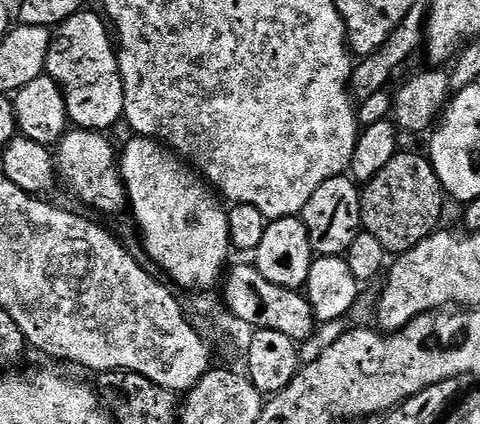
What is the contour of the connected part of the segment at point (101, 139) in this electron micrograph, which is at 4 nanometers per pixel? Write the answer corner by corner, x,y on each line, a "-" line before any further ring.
69,130
68,134
60,140
54,151
54,162
58,168
61,180
68,182
68,187
88,207
101,211
104,215
116,215
120,210
128,207
128,190
124,188
124,179
120,175
117,148
112,148
107,134
98,131

